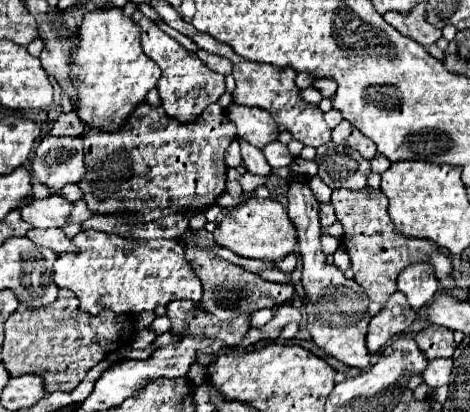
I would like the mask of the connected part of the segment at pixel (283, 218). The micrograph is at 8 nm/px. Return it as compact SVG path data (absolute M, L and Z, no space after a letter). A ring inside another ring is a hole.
M259 197L245 201L231 213L225 213L223 221L217 223L213 229L213 239L219 247L225 247L239 257L263 259L271 263L283 259L297 245L295 227L291 219L287 219L285 207L273 199L259 199Z

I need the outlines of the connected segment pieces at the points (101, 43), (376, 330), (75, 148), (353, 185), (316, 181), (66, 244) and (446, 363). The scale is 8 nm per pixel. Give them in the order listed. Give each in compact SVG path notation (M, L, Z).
M115 7L85 13L83 25L79 29L79 45L77 51L71 55L71 81L77 89L77 97L71 99L71 105L85 127L99 131L117 131L119 127L123 127L131 111L135 111L137 105L145 103L145 95L157 87L159 77L161 69L143 53L139 43L139 27L131 23L131 17L123 15L123 11Z
M399 291L391 295L387 307L381 309L381 313L369 321L369 333L367 333L369 353L377 353L389 339L405 333L405 329L415 321L415 317L417 313L411 311L411 307L407 307L407 299L403 299Z
M45 135L31 159L33 177L53 191L63 189L67 183L77 183L85 171L81 145L83 137L55 139Z
M333 141L323 143L317 149L315 163L319 165L319 177L331 189L345 187L345 189L361 191L367 187L371 165L351 147L345 147Z
M313 177L313 179L309 181L309 187L311 187L311 191L313 191L313 195L315 195L315 199L317 199L319 203L331 201L331 189L329 189L319 177Z
M31 229L29 233L27 233L27 237L33 241L33 243L37 243L37 245L41 245L41 247L49 247L49 249L53 249L55 253L65 253L65 251L79 251L73 243L71 243L71 239L67 239L65 235L63 235L63 231L59 231L59 229Z
M431 359L429 365L421 371L421 377L423 381L429 385L429 387L441 387L441 385L447 385L449 383L449 375L451 375L451 359Z

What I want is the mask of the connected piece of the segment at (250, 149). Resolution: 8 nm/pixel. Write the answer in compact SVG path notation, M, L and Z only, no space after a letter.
M237 137L237 141L239 141L239 145L241 145L241 155L243 155L243 163L245 163L247 171L253 173L253 175L269 175L269 173L271 173L271 167L269 167L269 163L267 163L267 159L263 157L261 149L249 145L249 143L243 141L241 137Z

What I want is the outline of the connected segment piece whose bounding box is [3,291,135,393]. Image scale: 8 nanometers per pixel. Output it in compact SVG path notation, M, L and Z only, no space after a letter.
M61 291L59 299L51 303L51 307L33 309L19 305L19 309L7 319L3 341L3 363L11 373L11 377L19 377L23 373L43 377L47 393L53 391L71 393L83 381L87 371L97 365L99 359L117 349L121 337L125 337L127 343L127 339L133 335L135 331L127 315L115 315L110 309L104 309L99 315L81 313L77 311L75 293Z

